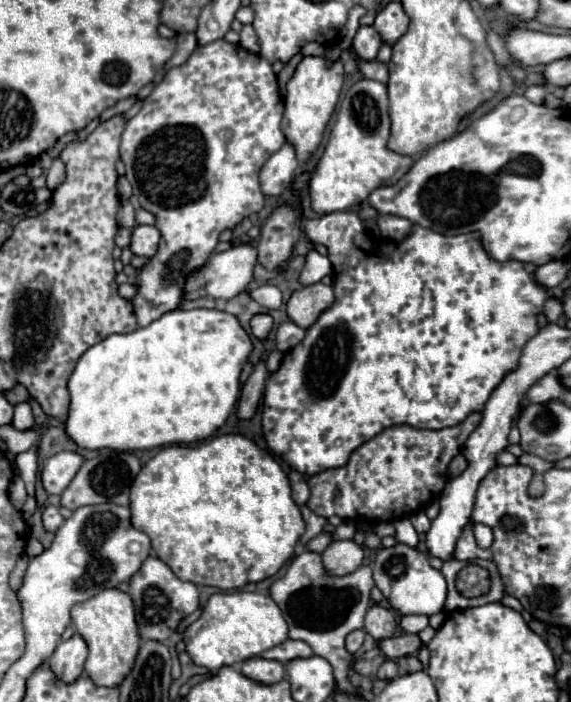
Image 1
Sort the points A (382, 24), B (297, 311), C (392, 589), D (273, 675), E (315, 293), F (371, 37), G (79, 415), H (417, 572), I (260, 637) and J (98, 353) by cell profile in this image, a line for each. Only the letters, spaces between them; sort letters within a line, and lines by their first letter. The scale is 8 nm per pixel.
A
B E
C H
D
F
G J
I

